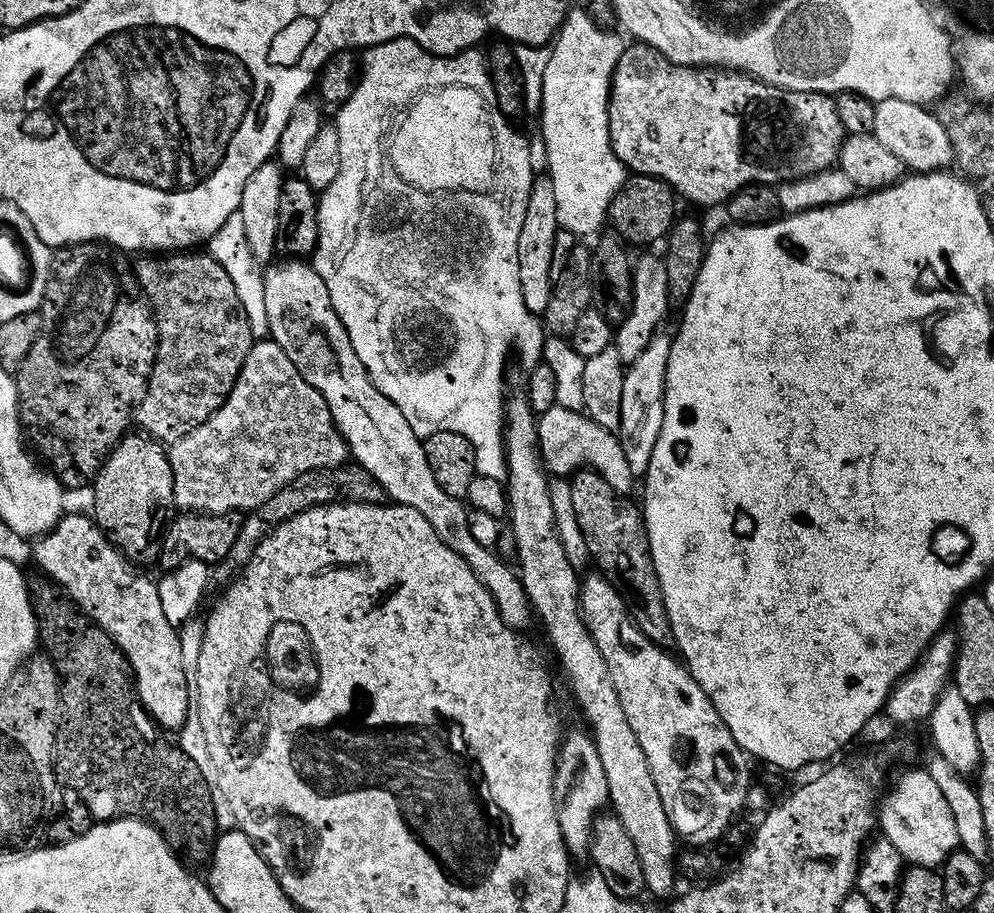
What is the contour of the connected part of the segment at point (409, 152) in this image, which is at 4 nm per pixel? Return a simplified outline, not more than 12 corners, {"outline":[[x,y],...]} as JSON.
{"outline":[[477,49],[320,69],[310,263],[422,438],[506,472],[534,152]]}

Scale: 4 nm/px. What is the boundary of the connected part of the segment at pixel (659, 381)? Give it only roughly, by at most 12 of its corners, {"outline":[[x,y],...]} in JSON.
{"outline":[[658,334],[624,370],[618,435],[643,477],[662,430],[672,336]]}

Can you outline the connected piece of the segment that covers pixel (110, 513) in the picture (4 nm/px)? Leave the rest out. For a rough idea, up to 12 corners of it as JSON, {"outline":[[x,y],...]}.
{"outline":[[121,438],[90,515],[127,560],[155,565],[176,508],[165,445]]}

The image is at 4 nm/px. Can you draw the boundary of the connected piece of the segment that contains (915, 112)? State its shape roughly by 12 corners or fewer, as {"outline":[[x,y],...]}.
{"outline":[[875,105],[871,133],[913,173],[953,163],[950,135],[925,105]]}

